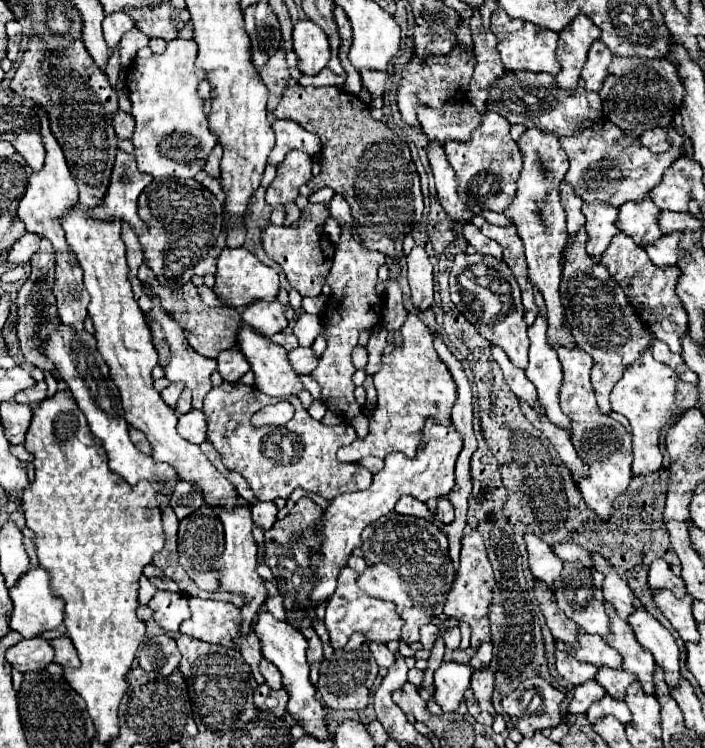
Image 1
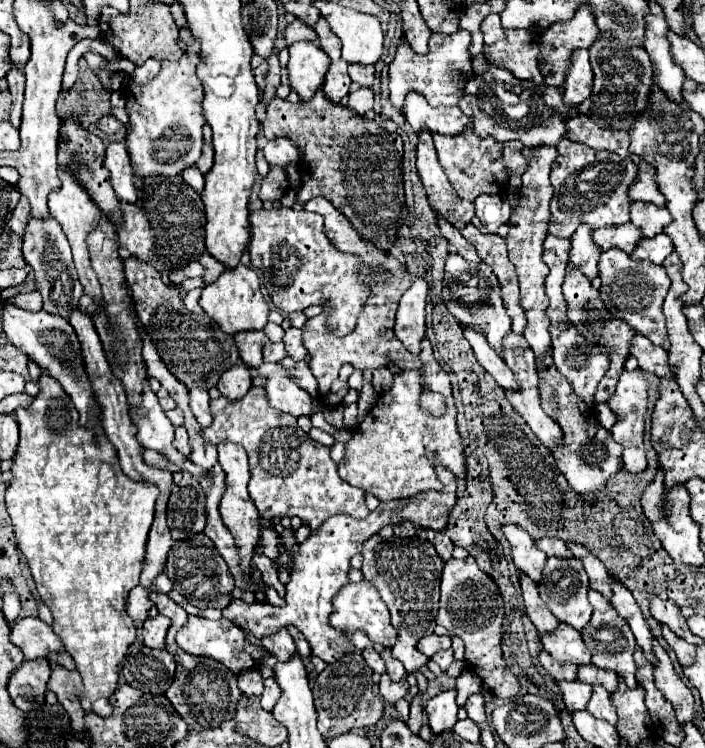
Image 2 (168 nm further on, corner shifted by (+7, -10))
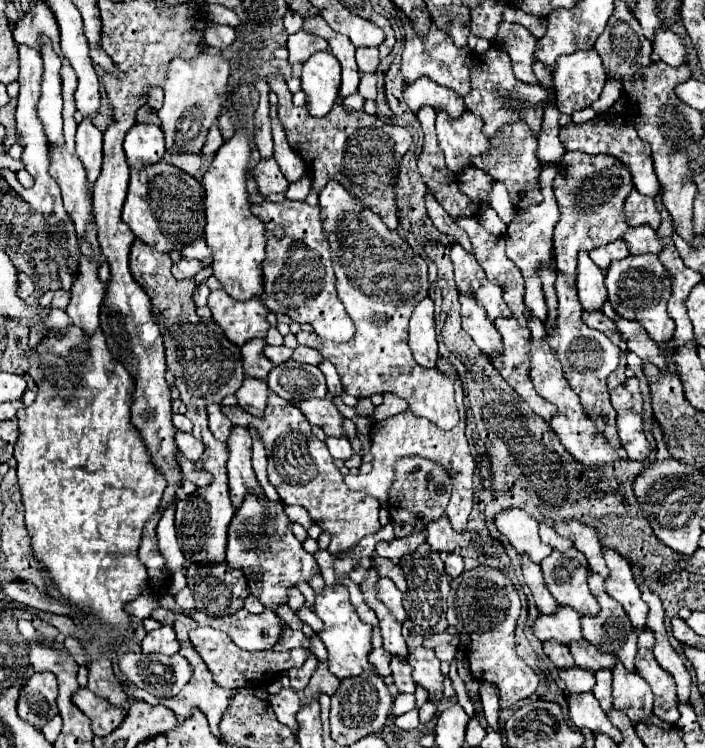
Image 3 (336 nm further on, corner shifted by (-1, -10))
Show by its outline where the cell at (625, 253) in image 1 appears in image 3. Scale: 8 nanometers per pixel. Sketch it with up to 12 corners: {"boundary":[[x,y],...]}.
{"boundary":[[656,254],[614,260],[614,312],[670,344],[670,274]]}

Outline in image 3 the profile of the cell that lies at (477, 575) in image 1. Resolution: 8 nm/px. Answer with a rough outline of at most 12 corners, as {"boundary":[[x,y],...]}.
{"boundary":[[496,568],[452,580],[448,624],[470,634],[476,680],[500,708],[536,692],[514,650],[520,598]]}

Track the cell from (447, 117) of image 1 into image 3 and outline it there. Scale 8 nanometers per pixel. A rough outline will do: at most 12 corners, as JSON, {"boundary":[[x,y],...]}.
{"boundary":[[418,78],[404,88],[414,114],[424,106],[444,110],[452,118],[466,110],[450,88]]}

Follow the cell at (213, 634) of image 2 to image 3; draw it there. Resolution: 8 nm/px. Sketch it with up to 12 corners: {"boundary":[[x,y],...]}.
{"boundary":[[204,626],[190,642],[216,684],[228,689],[266,686],[292,666],[304,648],[240,650],[226,632]]}

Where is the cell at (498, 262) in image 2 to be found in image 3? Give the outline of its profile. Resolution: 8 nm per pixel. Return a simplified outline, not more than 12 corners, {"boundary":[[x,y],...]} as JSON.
{"boundary":[[476,216],[458,218],[474,256],[502,286],[518,324],[528,326],[524,278],[506,256],[502,236],[488,234]]}

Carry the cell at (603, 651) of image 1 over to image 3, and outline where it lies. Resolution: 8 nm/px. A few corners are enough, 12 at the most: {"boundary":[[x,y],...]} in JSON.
{"boundary":[[558,606],[538,616],[534,634],[542,642],[570,646],[584,640],[574,608]]}

